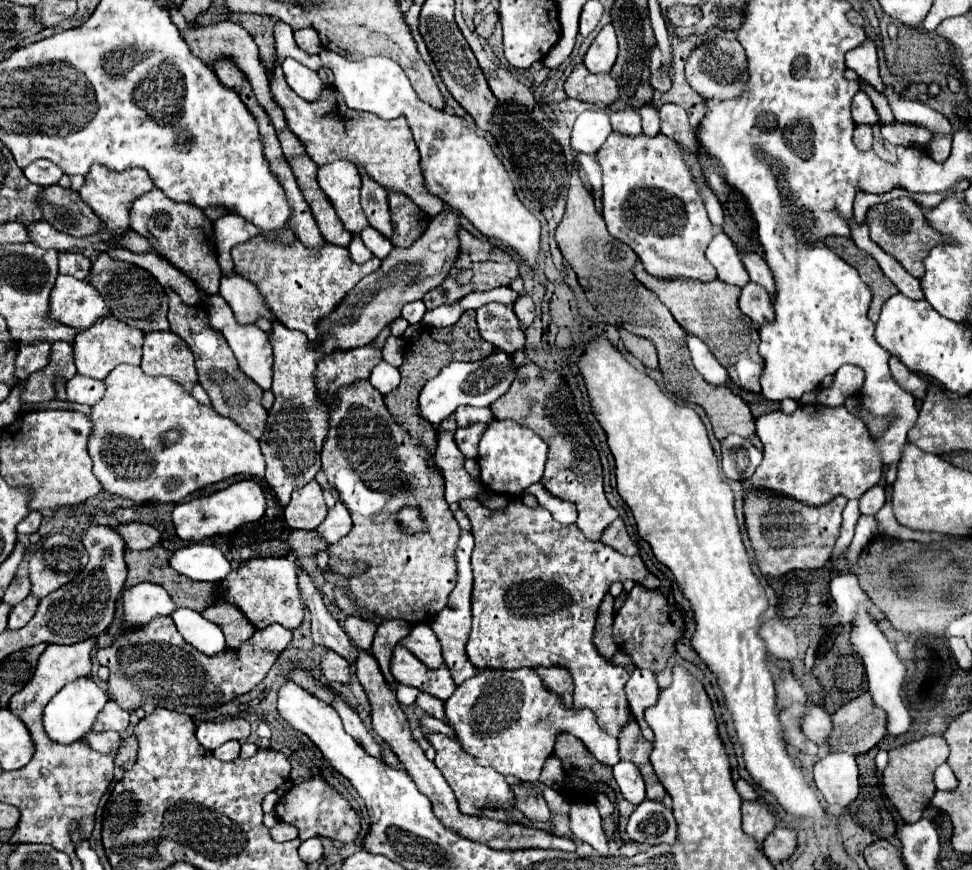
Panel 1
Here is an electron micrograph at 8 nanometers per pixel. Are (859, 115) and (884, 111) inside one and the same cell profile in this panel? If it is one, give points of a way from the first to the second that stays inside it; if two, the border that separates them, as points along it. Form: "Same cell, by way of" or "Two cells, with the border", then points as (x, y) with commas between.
Two cells, with the border (861, 89), (868, 94), (876, 112), (878, 112), (879, 123)

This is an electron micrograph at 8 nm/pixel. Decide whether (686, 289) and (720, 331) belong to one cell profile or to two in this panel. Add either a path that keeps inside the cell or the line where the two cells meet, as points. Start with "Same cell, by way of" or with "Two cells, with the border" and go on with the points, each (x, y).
Same cell, by way of (699, 317)

